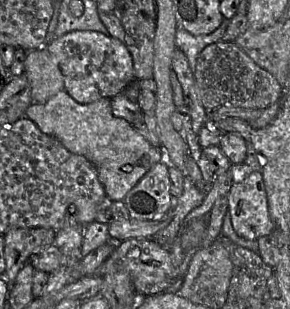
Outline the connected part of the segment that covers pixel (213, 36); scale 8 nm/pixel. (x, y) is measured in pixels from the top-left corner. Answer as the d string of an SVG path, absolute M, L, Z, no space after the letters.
M223 17L221 25L215 31L207 35L198 36L192 35L183 27L177 25L175 45L185 54L193 73L195 72L196 61L201 51L213 43L222 41L229 21Z

